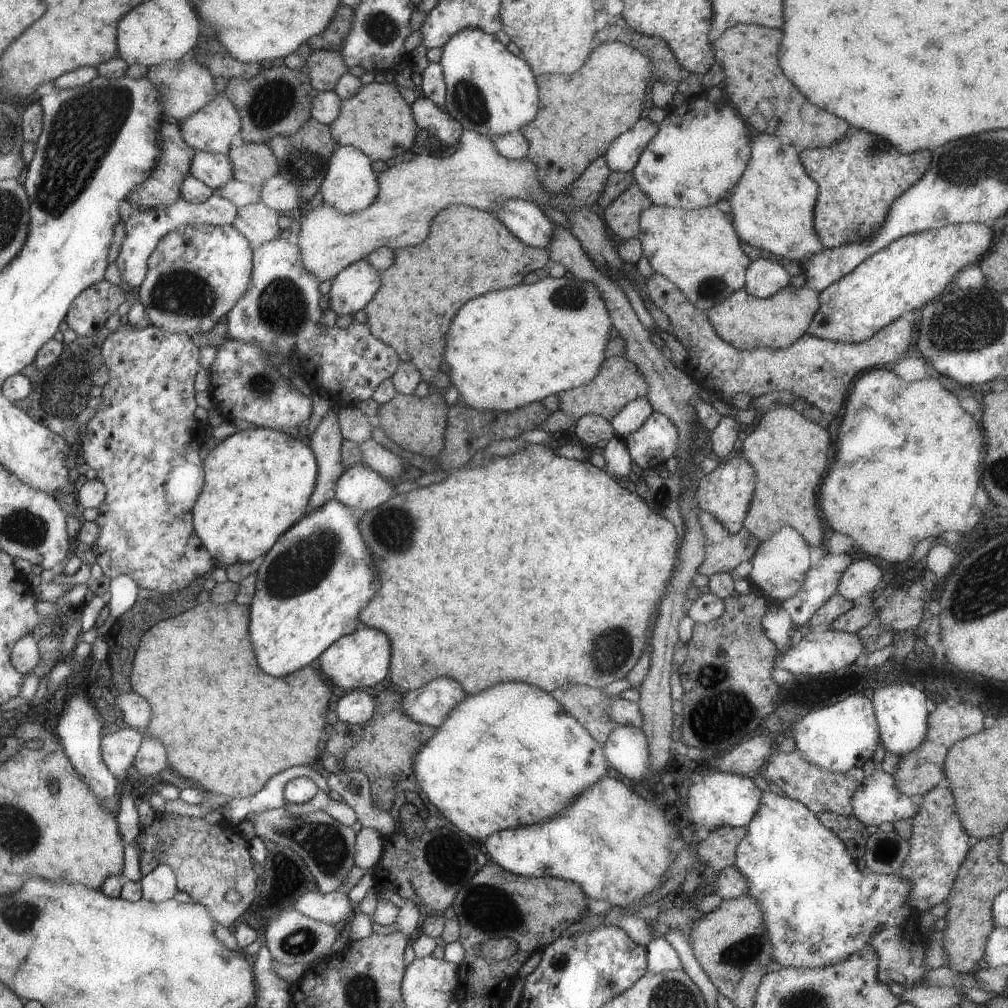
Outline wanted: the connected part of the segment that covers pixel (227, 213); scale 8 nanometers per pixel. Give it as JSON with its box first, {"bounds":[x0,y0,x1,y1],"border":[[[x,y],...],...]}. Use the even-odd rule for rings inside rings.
{"bounds":[117,194,238,290],"border":[[[218,194],[210,196],[208,200],[204,200],[200,204],[179,199],[174,204],[166,206],[166,208],[141,209],[136,207],[126,221],[126,240],[124,240],[124,248],[122,248],[120,259],[117,261],[122,281],[128,283],[132,290],[140,288],[140,284],[142,284],[147,274],[148,258],[153,255],[161,240],[170,232],[174,232],[176,228],[202,224],[231,226],[234,218],[236,218],[236,212],[238,212],[238,207],[222,198],[222,196],[218,196]]]}

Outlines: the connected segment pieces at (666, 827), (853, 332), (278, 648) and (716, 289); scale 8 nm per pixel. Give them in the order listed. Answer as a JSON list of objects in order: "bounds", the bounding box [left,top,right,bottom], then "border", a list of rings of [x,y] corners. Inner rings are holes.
[{"bounds":[482,776,678,910],"border":[[[602,776],[584,792],[580,792],[562,814],[554,816],[542,824],[518,826],[498,830],[482,841],[489,860],[510,873],[526,878],[555,877],[576,882],[582,890],[594,900],[606,900],[612,907],[618,906],[621,910],[644,896],[654,892],[664,884],[666,872],[674,862],[672,842],[678,838],[678,830],[664,812],[652,802],[630,790],[630,786],[614,780],[610,776]]]},{"bounds":[808,223,992,344],"border":[[[983,223],[950,224],[902,236],[820,293],[821,307],[810,320],[808,334],[848,344],[870,339],[902,312],[916,311],[926,300],[940,296],[954,274],[978,262],[990,244],[992,230]]]},{"bounds":[249,499,380,676],"border":[[[332,499],[308,516],[303,516],[264,556],[257,572],[254,597],[249,605],[249,630],[250,636],[254,636],[254,648],[258,648],[258,664],[262,664],[262,668],[266,668],[272,676],[288,676],[308,665],[315,665],[322,652],[361,626],[362,608],[380,590],[378,570],[360,536],[358,522],[363,514],[359,509],[346,508]]]},{"bounds":[636,205,750,311],"border":[[[661,205],[644,208],[639,219],[640,233],[636,238],[640,240],[644,255],[650,263],[650,267],[657,274],[662,274],[670,282],[677,285],[681,292],[689,298],[695,308],[708,311],[728,298],[732,292],[743,289],[746,284],[746,268],[749,268],[750,260],[742,252],[740,240],[728,220],[726,214],[722,214],[715,206],[686,210],[686,208],[671,208]]]}]

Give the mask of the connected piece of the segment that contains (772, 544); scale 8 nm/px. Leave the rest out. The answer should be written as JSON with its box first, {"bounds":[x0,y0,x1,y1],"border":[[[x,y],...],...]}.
{"bounds":[747,527,811,604],"border":[[[782,527],[776,535],[772,535],[768,540],[761,541],[759,549],[751,561],[754,568],[752,568],[752,573],[747,579],[752,580],[758,588],[764,591],[765,595],[770,596],[770,599],[775,600],[778,604],[785,599],[794,597],[801,590],[811,568],[809,547],[809,544],[797,530],[792,527]]]}

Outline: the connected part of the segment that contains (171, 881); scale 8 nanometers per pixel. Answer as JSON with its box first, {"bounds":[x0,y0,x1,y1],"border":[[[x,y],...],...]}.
{"bounds":[141,865,178,903],"border":[[[159,865],[141,879],[142,899],[154,903],[173,899],[178,892],[174,870],[167,865]]]}

